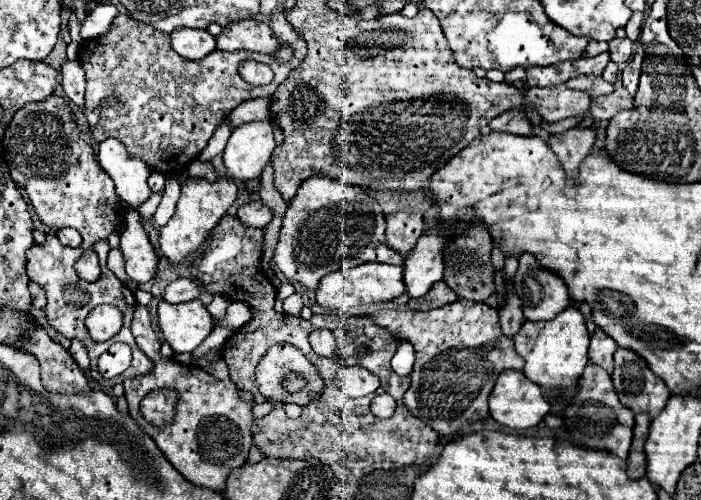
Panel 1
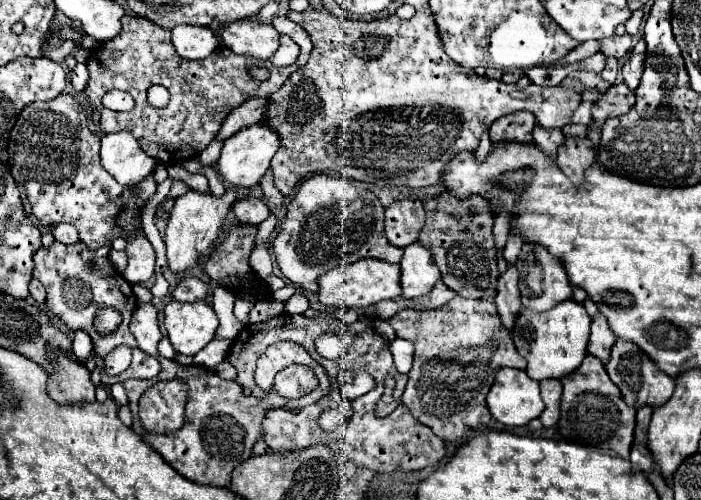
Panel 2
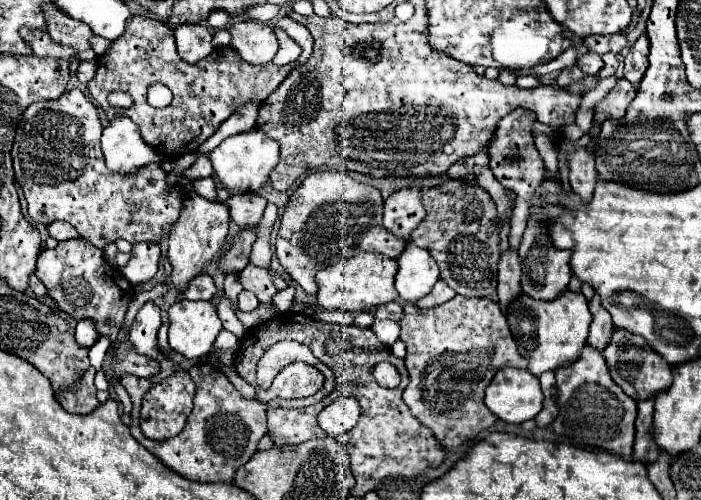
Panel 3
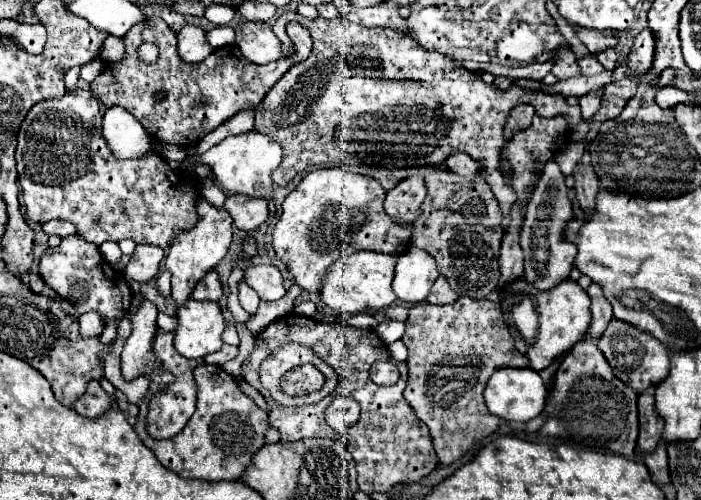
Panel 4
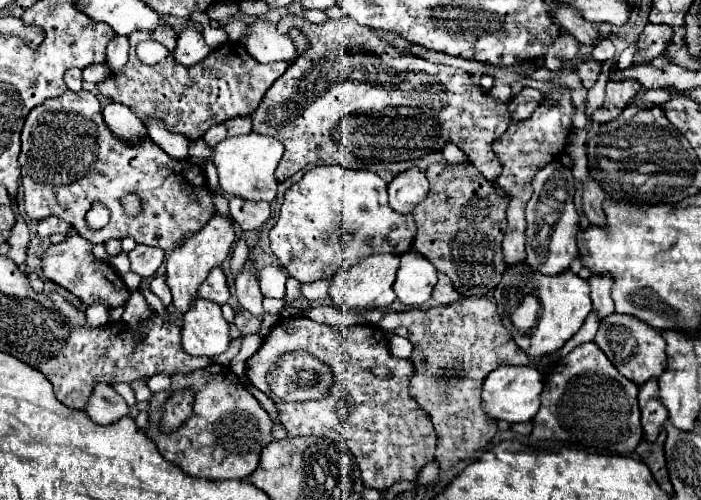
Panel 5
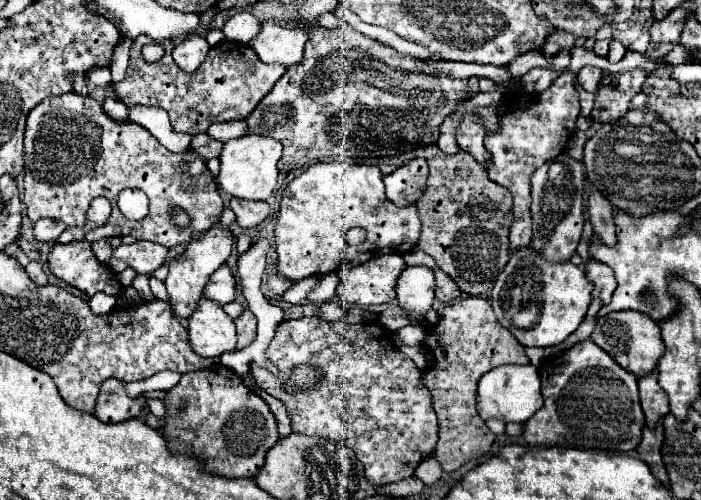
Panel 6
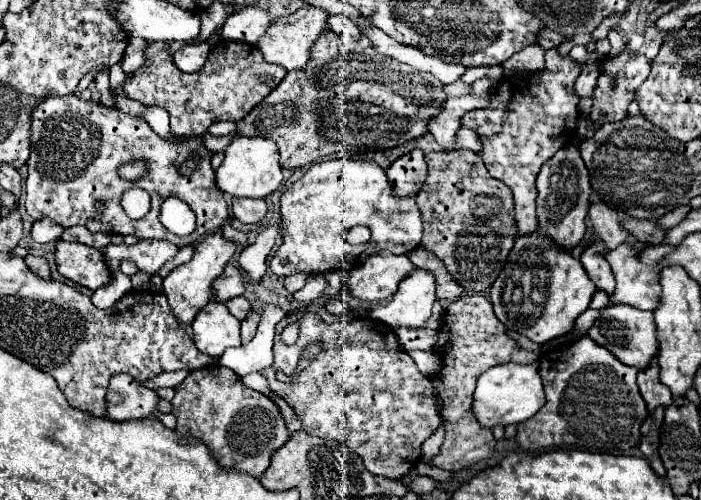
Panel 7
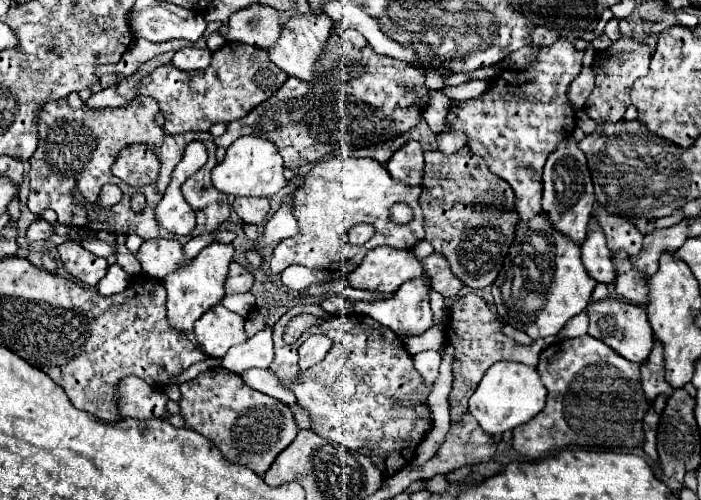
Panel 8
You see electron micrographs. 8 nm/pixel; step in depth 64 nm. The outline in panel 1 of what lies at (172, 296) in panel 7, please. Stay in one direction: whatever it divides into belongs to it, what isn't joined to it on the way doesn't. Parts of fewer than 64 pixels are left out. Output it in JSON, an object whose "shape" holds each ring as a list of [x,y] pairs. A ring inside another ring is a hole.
{"shape":[[[188,176],[184,182],[180,182],[180,186],[182,194],[176,204],[176,212],[168,224],[160,228],[160,248],[170,262],[182,262],[192,250],[200,250],[206,236],[228,212],[238,194],[238,186],[232,184],[230,178],[218,178],[216,182],[210,182],[202,176]]]}

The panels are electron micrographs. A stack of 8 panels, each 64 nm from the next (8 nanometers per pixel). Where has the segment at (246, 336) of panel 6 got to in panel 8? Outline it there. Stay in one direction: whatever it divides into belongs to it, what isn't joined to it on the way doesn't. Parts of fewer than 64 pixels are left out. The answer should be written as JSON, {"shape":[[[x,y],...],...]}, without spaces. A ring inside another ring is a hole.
{"shape":[[[252,310],[252,312],[248,314],[248,318],[246,318],[246,324],[244,324],[244,332],[246,332],[246,336],[248,336],[248,338],[254,336],[260,328],[264,328],[264,324],[266,324],[264,310]]]}

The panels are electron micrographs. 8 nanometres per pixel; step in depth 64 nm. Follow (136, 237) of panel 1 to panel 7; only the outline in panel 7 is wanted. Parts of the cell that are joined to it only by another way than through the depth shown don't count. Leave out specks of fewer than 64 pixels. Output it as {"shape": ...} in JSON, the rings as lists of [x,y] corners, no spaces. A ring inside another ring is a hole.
{"shape":[[[140,240],[134,246],[126,244],[110,244],[106,246],[106,256],[114,260],[130,260],[138,266],[138,270],[154,276],[164,262],[178,254],[176,244],[168,244],[164,240]]]}

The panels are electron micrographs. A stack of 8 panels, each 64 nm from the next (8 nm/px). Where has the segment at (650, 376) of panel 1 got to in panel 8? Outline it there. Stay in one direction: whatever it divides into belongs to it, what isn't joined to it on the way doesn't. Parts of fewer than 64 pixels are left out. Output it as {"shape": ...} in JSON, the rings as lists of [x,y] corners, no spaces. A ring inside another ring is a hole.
{"shape":[[[608,298],[602,302],[590,302],[588,314],[590,314],[588,334],[596,340],[602,340],[606,346],[610,346],[622,358],[642,364],[648,358],[648,352],[652,352],[654,332],[652,332],[652,326],[648,322],[648,314],[644,308],[618,300],[618,298]]]}

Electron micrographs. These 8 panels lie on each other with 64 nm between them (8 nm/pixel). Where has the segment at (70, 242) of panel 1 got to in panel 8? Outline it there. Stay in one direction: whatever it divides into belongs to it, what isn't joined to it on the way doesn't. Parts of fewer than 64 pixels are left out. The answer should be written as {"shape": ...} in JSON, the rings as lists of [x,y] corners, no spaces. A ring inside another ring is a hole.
{"shape":[[[36,218],[36,220],[30,224],[28,232],[26,232],[26,240],[30,240],[30,242],[36,242],[36,240],[48,240],[52,234],[56,234],[54,226],[48,224],[48,222],[42,220],[42,218]]]}

